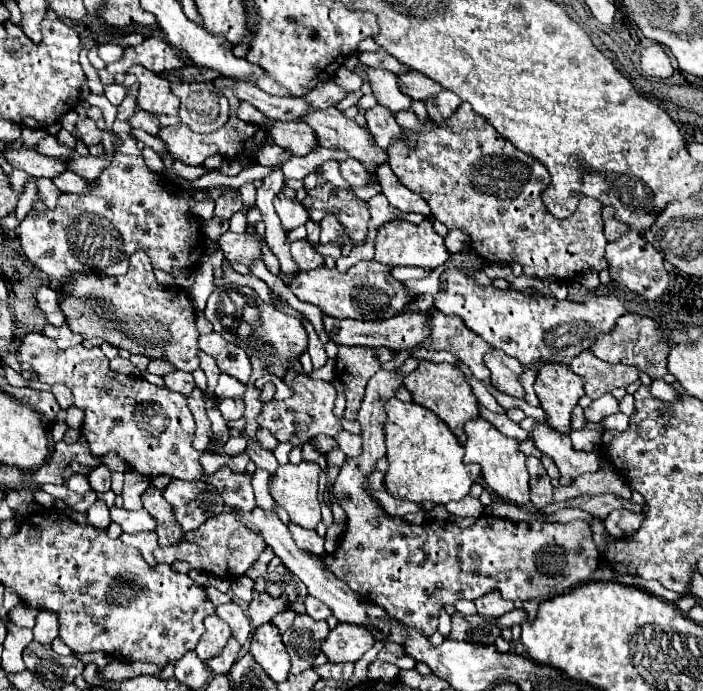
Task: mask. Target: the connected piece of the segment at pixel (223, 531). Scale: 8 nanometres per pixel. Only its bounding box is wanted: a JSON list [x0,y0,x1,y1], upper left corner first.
[153,511,265,577]

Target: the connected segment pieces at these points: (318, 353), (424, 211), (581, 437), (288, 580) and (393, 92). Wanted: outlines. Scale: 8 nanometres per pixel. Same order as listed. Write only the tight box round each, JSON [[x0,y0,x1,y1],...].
[[303,321,327,369],[377,163,431,217],[569,429,602,452],[247,559,307,627],[365,67,413,113]]

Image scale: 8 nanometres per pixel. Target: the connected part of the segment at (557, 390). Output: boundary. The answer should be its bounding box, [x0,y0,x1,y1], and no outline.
[535,363,585,433]

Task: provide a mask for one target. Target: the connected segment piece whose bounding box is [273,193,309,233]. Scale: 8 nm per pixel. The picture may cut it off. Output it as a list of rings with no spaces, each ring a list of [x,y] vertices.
[[[279,193],[273,203],[275,203],[277,215],[281,217],[281,225],[283,225],[285,233],[289,233],[309,221],[309,213],[297,199],[287,199],[283,193]]]

